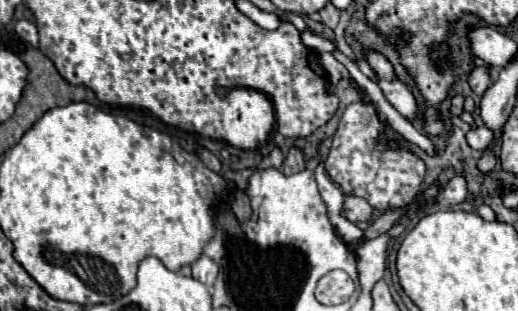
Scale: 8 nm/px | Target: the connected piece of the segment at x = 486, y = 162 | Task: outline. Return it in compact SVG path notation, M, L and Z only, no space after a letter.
M490 145L490 147L482 153L482 157L480 157L480 161L478 161L478 169L480 169L482 173L492 173L494 167L496 167L496 155L494 155L494 147Z

